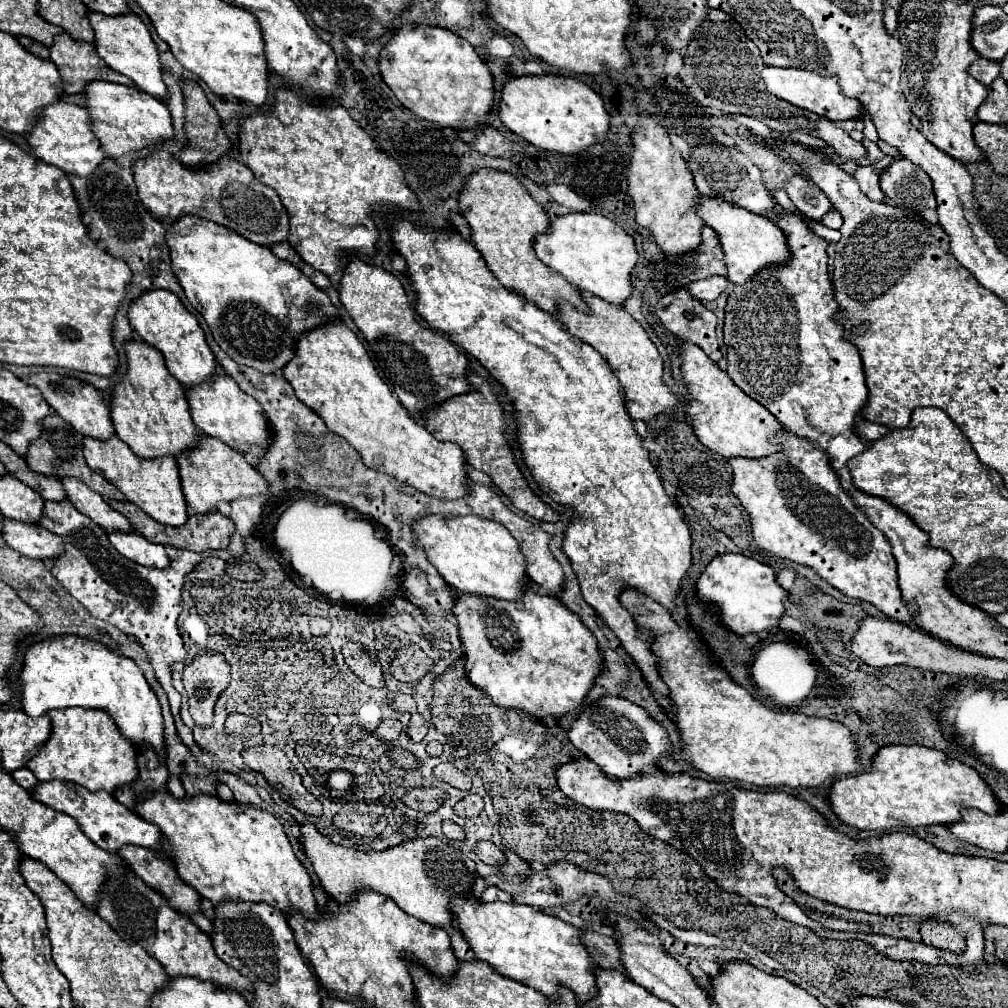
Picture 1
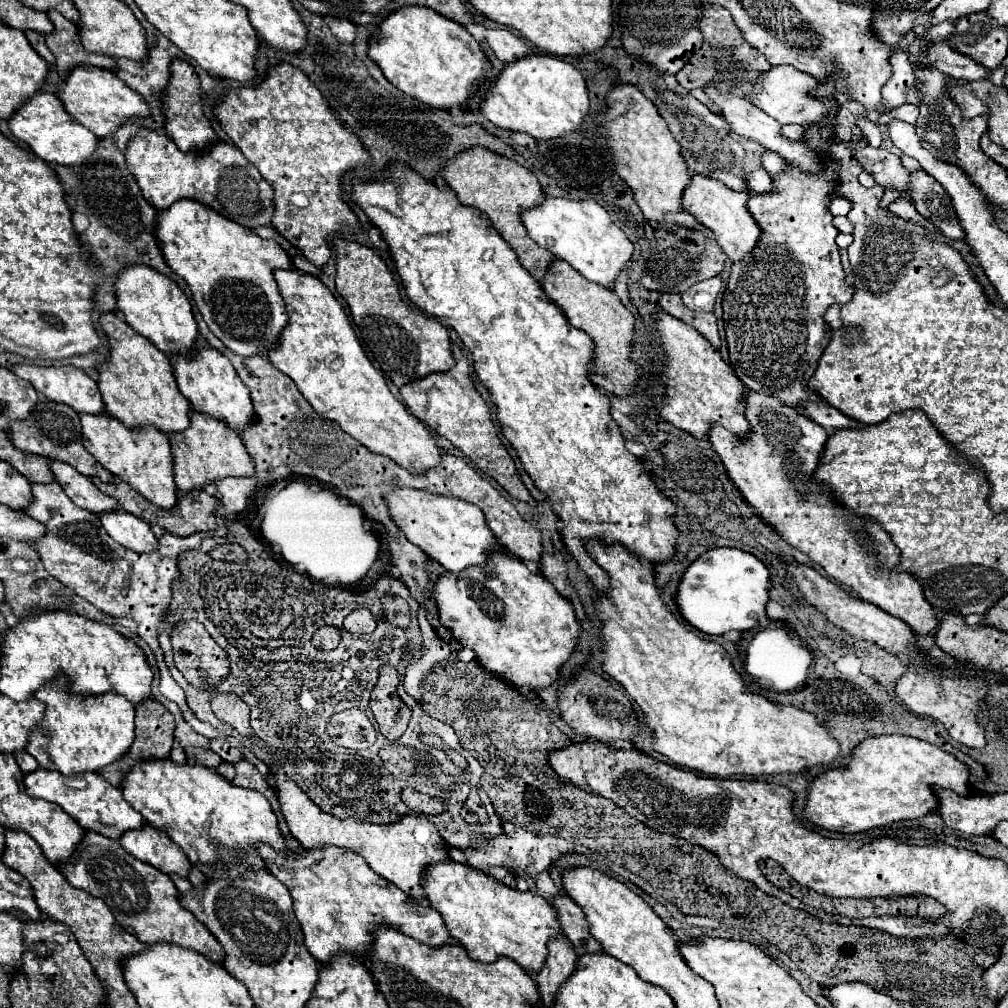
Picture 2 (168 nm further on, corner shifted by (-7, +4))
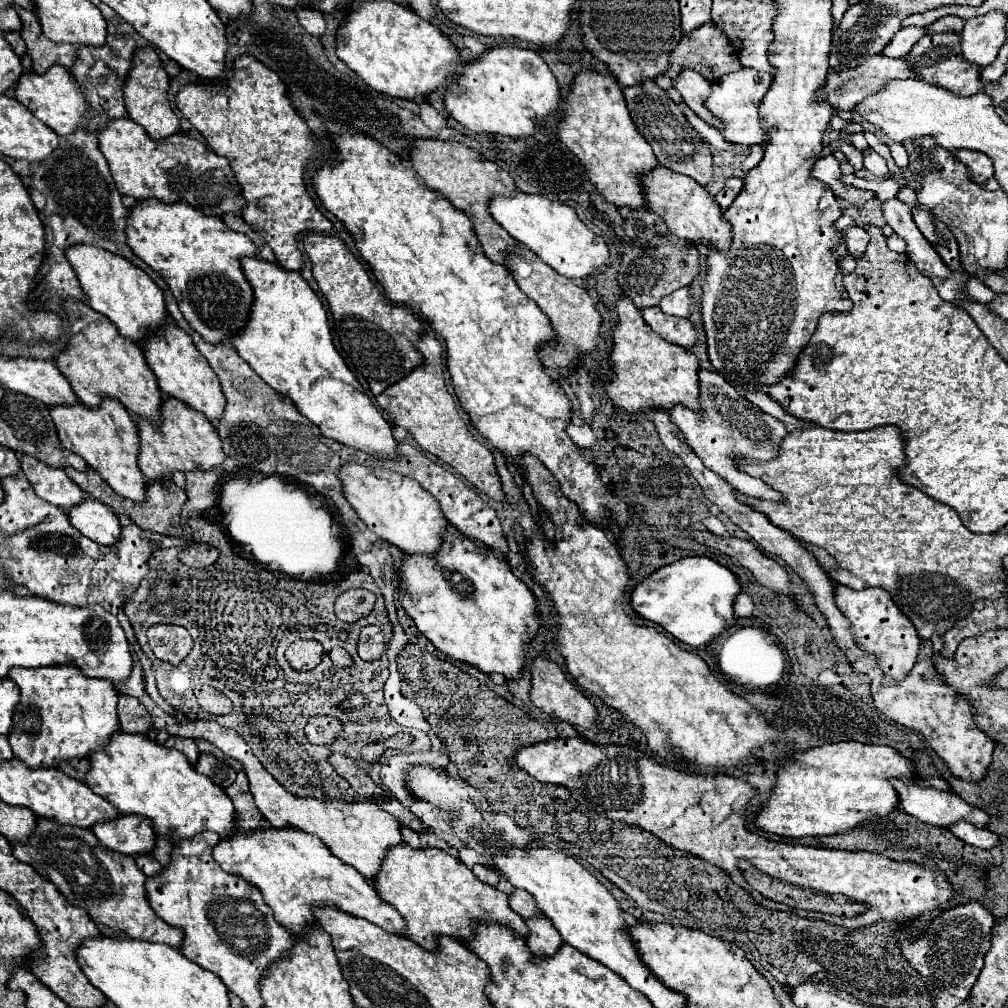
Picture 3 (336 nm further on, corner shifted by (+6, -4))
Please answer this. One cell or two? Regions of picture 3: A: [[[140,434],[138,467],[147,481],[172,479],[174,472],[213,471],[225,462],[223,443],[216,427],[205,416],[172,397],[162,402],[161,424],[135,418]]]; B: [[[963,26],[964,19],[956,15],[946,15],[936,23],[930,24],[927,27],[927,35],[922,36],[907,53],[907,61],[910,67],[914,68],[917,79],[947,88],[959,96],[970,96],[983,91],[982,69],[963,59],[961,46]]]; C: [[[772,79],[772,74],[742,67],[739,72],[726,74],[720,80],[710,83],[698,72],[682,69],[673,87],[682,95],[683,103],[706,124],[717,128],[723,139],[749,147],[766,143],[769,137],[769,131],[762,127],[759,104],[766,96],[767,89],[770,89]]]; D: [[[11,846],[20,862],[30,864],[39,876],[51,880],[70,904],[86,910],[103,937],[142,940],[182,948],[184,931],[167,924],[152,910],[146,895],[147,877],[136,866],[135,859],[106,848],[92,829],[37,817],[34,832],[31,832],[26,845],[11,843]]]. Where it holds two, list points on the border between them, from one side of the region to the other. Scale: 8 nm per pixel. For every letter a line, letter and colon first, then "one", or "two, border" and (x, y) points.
A: one
B: two, border (927, 33), (932, 34), (948, 30), (960, 33)
C: two, border (711, 83), (710, 93), (705, 100), (705, 106), (722, 121), (722, 133)
D: one

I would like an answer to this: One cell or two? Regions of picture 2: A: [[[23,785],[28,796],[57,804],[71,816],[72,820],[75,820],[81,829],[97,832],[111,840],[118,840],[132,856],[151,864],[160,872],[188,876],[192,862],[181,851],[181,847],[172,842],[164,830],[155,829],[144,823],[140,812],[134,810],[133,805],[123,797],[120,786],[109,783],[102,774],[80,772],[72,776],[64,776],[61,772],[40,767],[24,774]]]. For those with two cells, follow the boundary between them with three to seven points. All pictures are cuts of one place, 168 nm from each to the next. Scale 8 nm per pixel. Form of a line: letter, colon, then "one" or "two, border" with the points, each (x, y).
A: two, border (144, 823), (141, 827), (127, 829), (118, 840)

